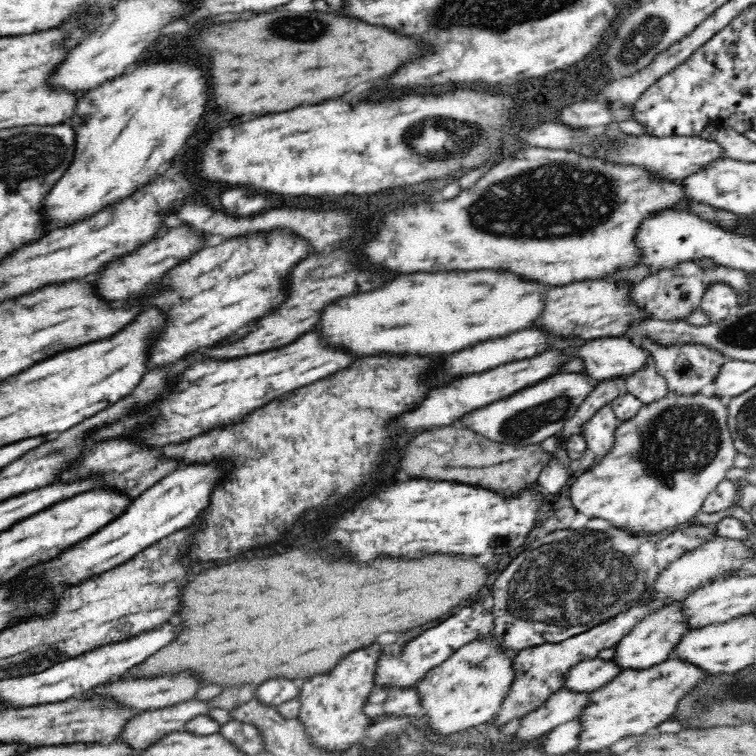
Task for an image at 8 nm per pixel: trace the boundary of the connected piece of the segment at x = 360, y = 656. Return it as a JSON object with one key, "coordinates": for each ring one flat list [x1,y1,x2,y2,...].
{"coordinates":[[372,644,364,650,356,650,348,654,344,660,329,672,314,675,300,682,299,719,318,746,323,750,342,752,354,744,361,742,364,736,370,735,370,728,375,718,363,713,368,704,370,693,375,685,376,662,380,658,380,644]]}

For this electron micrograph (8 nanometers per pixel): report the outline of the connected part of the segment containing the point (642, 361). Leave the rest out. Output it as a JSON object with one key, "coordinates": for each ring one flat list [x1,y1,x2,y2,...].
{"coordinates":[[623,336,592,339,583,346,567,348,564,351,582,358,586,365,583,373,598,381,626,378,638,373,644,370,649,357,644,349,631,344]]}

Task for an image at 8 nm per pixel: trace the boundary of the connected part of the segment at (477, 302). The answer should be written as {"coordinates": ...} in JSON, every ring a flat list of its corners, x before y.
{"coordinates":[[476,270,476,272,416,272,394,278,380,290,356,294,328,304,321,312,320,332,324,344,346,348,354,354,380,356,380,354,442,354,456,352,476,342,500,338,518,330,528,329,540,320,545,304,546,288,536,282,524,282,512,272]]}

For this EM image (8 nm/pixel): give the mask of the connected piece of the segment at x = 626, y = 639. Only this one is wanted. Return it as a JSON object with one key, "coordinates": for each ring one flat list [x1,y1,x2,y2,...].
{"coordinates":[[681,601,670,602,670,604,644,616,626,636,623,636,623,639,617,644,613,660,622,669,650,668,654,664,660,664,662,660,668,660,670,652,674,652,674,648,682,640,682,636,686,636,692,630,694,629,688,624]]}

